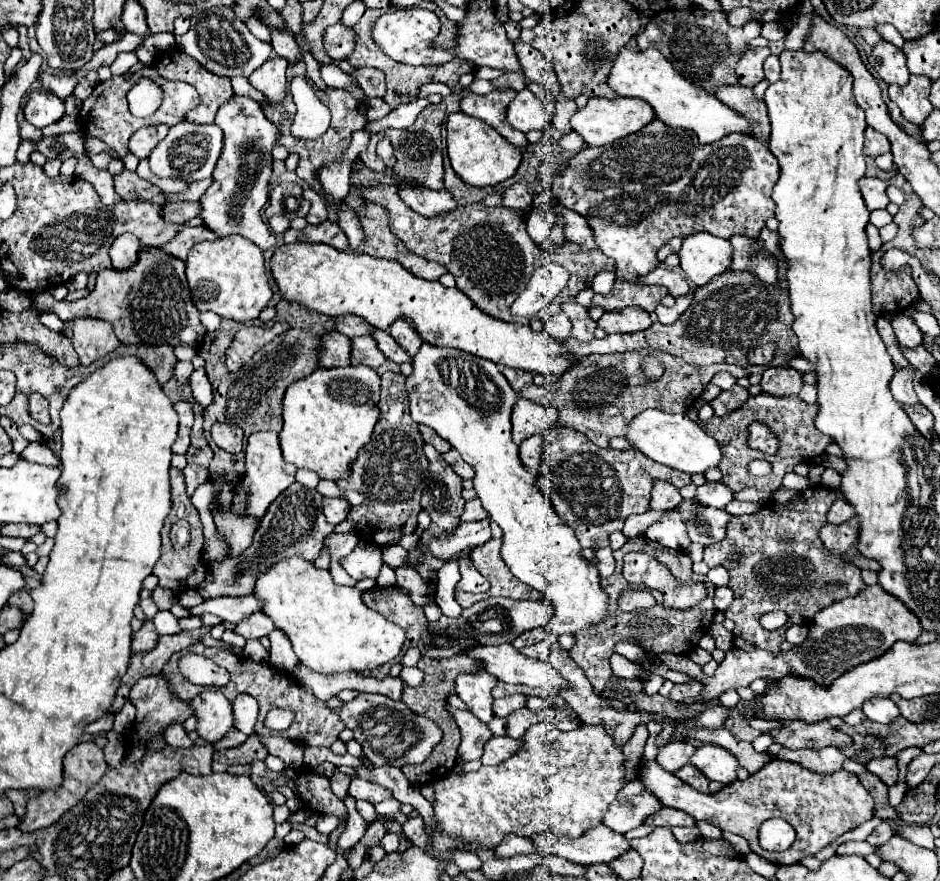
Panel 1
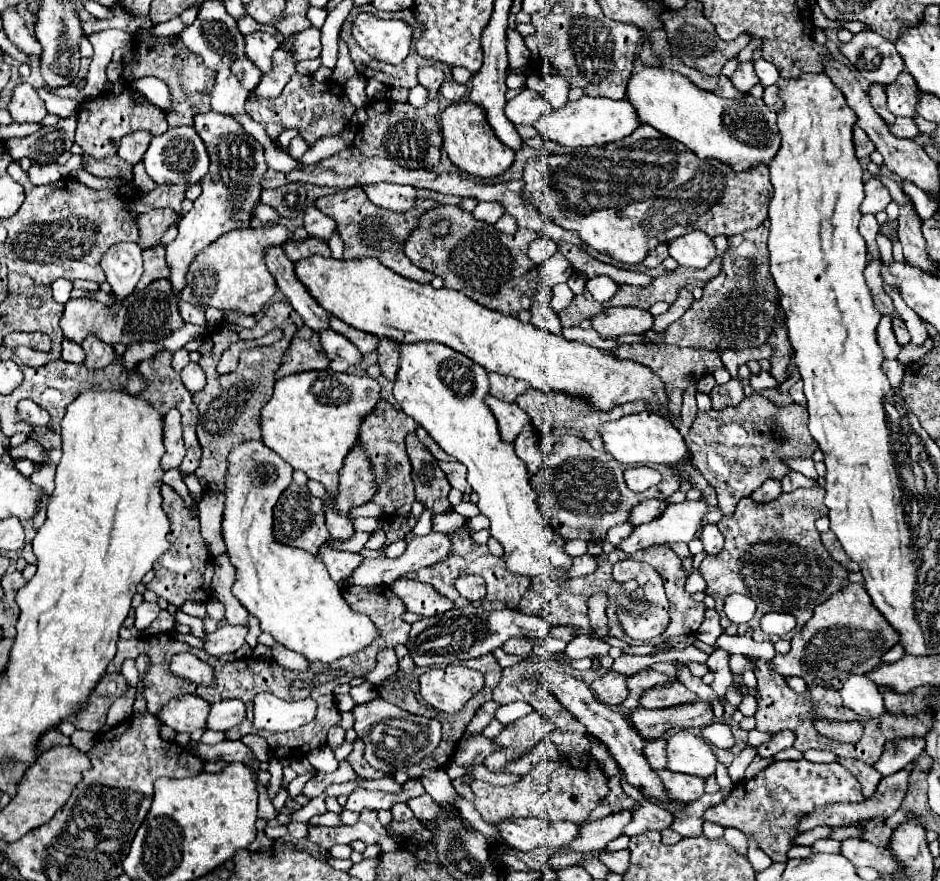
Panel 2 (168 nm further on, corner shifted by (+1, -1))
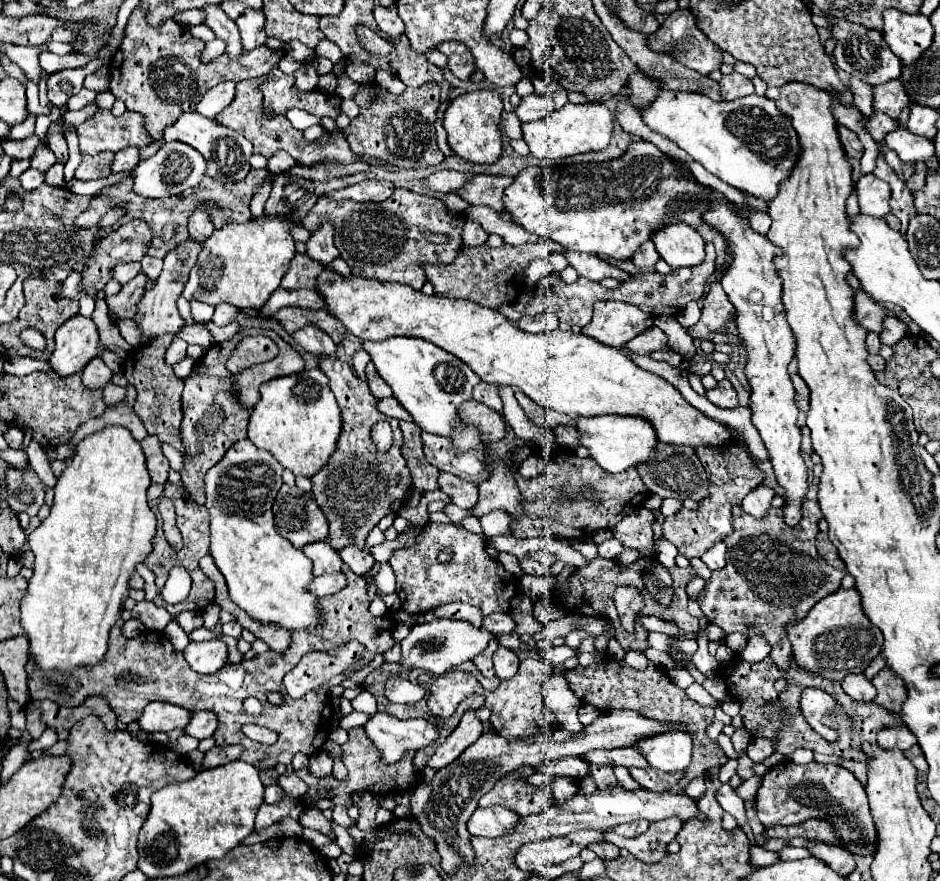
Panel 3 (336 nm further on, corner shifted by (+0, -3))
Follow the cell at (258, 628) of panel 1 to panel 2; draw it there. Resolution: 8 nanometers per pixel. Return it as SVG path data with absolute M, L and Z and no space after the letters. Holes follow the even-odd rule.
M230 624L220 626L216 632L206 634L204 652L214 658L220 658L222 654L236 652L244 644L246 632L248 632L246 626L230 626Z

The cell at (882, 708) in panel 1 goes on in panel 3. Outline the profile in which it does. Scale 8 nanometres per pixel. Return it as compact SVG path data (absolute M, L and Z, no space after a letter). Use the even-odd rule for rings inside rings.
M851 674L841 682L843 690L857 702L873 702L875 700L875 686L863 674Z

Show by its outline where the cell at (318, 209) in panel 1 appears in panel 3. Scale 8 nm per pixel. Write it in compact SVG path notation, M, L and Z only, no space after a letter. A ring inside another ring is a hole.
M323 222L315 232L311 232L311 238L307 242L307 254L325 266L329 266L339 256L333 244L333 232L335 228L331 228L331 222Z

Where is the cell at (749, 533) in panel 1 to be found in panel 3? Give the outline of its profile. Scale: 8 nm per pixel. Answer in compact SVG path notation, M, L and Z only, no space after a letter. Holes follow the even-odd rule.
M803 500L801 504L801 520L797 526L789 526L783 520L781 508L771 508L763 520L755 520L753 516L745 514L741 506L733 508L733 528L735 532L725 538L729 548L727 552L727 566L721 572L711 572L711 578L697 598L697 604L705 612L707 620L723 628L727 634L741 632L747 638L763 636L769 646L779 644L787 638L789 622L801 622L809 610L825 596L833 594L841 586L841 578L845 576L843 570L829 566L815 548L815 536L819 532L817 522L823 518L817 500Z

